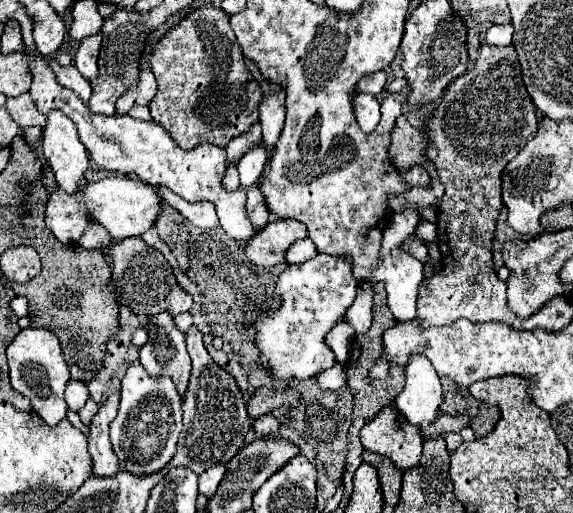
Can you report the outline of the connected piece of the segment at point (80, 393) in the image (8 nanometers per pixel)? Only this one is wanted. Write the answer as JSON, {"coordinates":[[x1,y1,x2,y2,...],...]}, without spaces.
{"coordinates":[[70,380,68,382,68,388,66,388,66,402,68,402,68,408,78,412,88,400,88,388,84,382,78,382,78,380]]}

